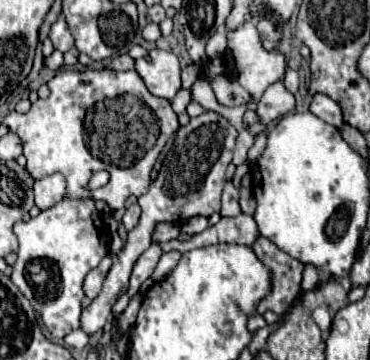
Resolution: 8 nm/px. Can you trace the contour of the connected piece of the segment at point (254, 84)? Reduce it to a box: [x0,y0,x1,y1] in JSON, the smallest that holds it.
[224,22,286,110]

